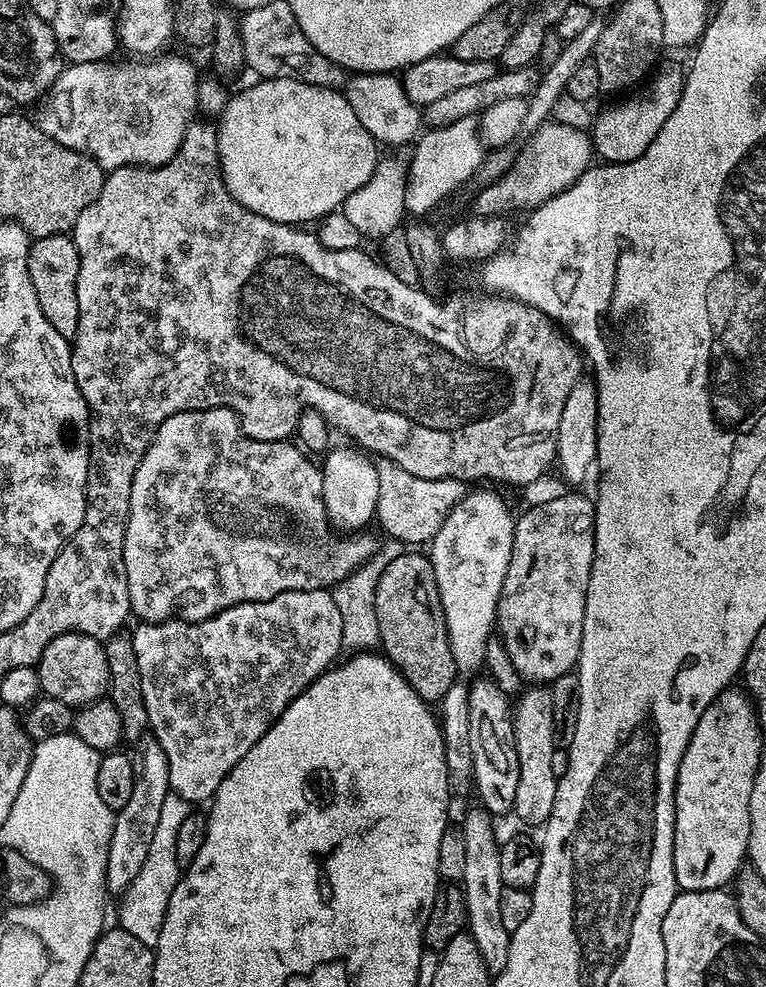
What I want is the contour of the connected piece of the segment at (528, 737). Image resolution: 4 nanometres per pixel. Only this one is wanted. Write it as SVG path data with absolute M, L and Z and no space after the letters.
M544 686L525 687L515 697L512 725L514 726L514 750L518 754L518 787L514 793L512 812L524 824L543 826L552 817L558 779L552 764L558 745L554 734L551 691Z

